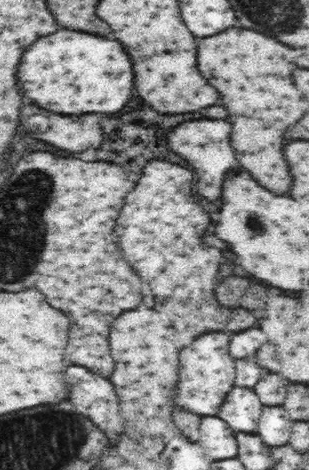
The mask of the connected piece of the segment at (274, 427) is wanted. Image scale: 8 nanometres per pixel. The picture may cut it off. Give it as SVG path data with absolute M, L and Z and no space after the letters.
M265 406L257 426L257 434L265 440L265 444L283 446L289 442L289 432L291 432L289 414L281 406Z

